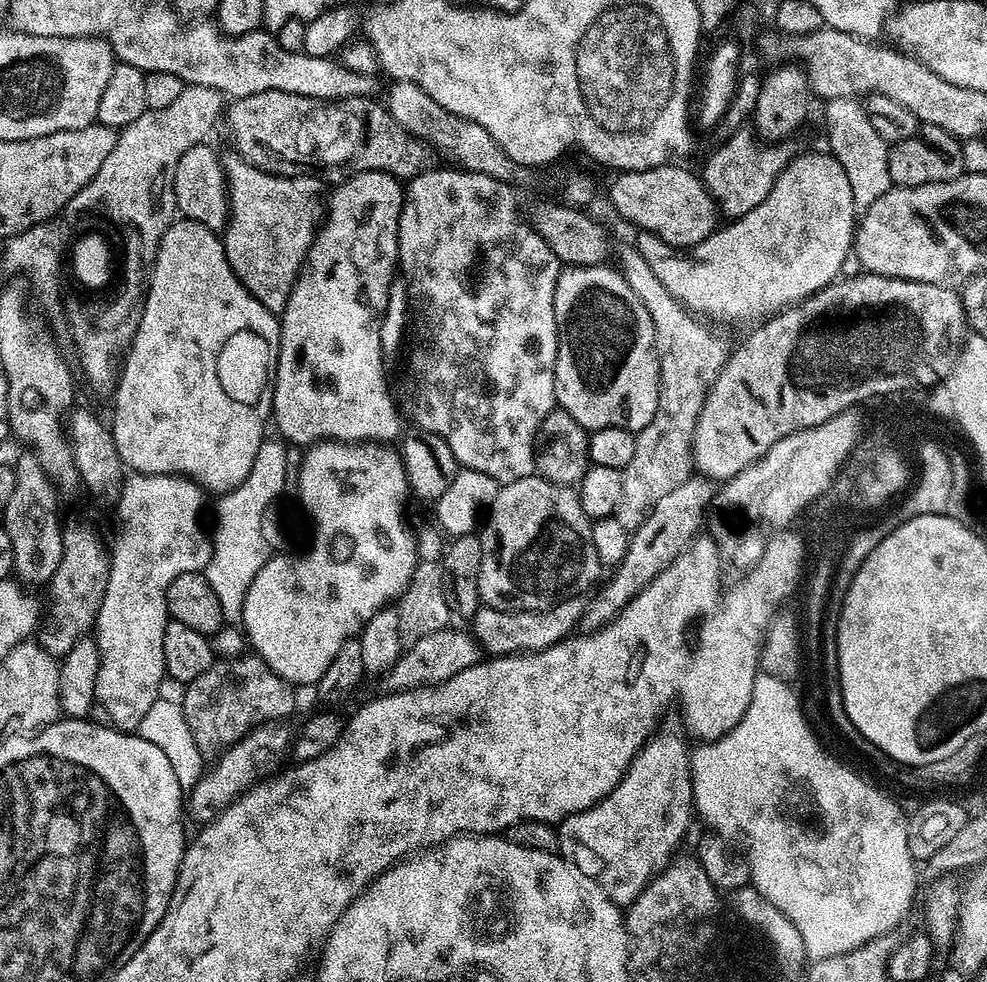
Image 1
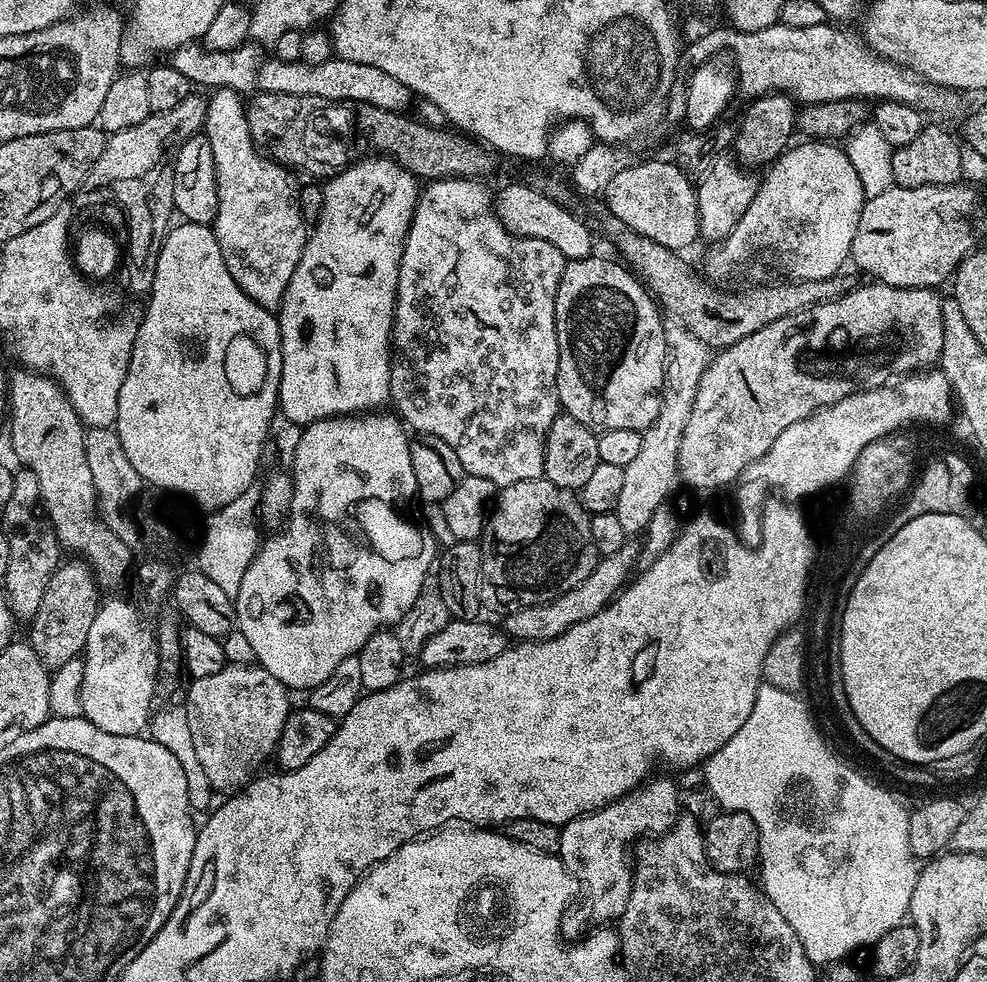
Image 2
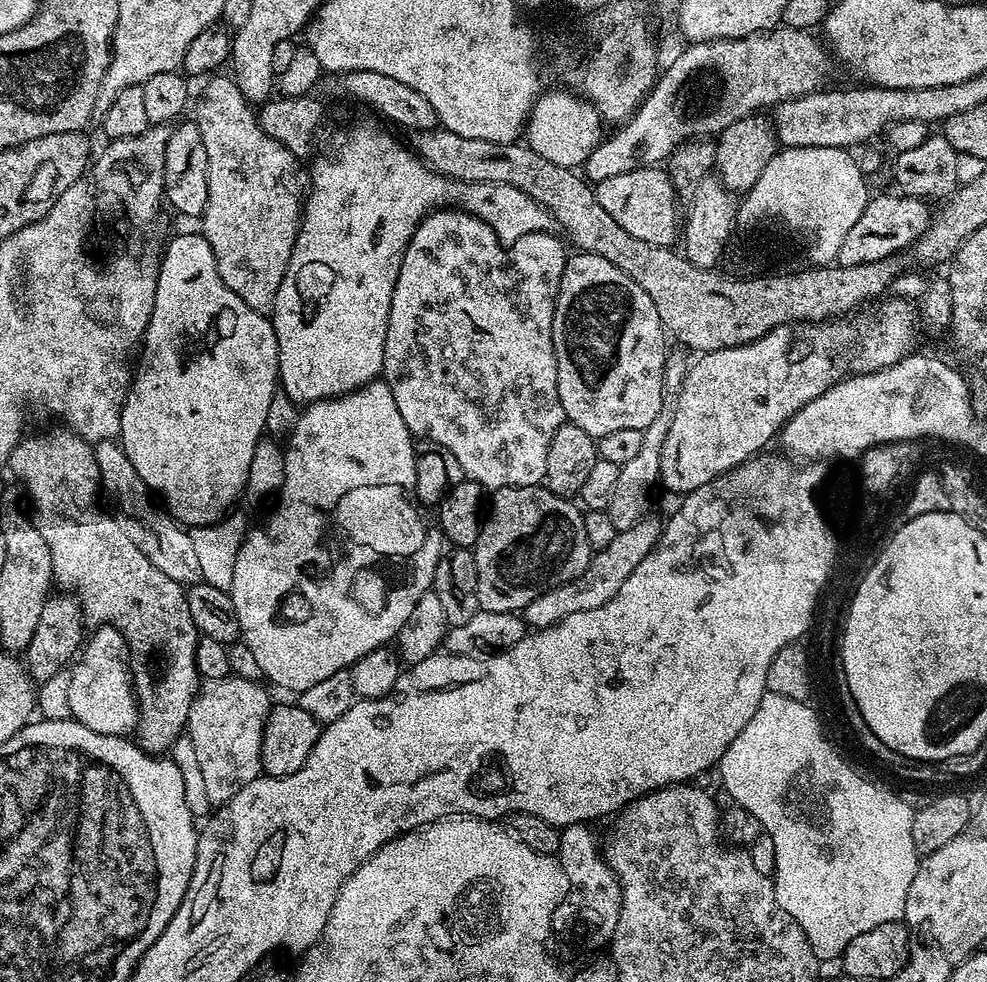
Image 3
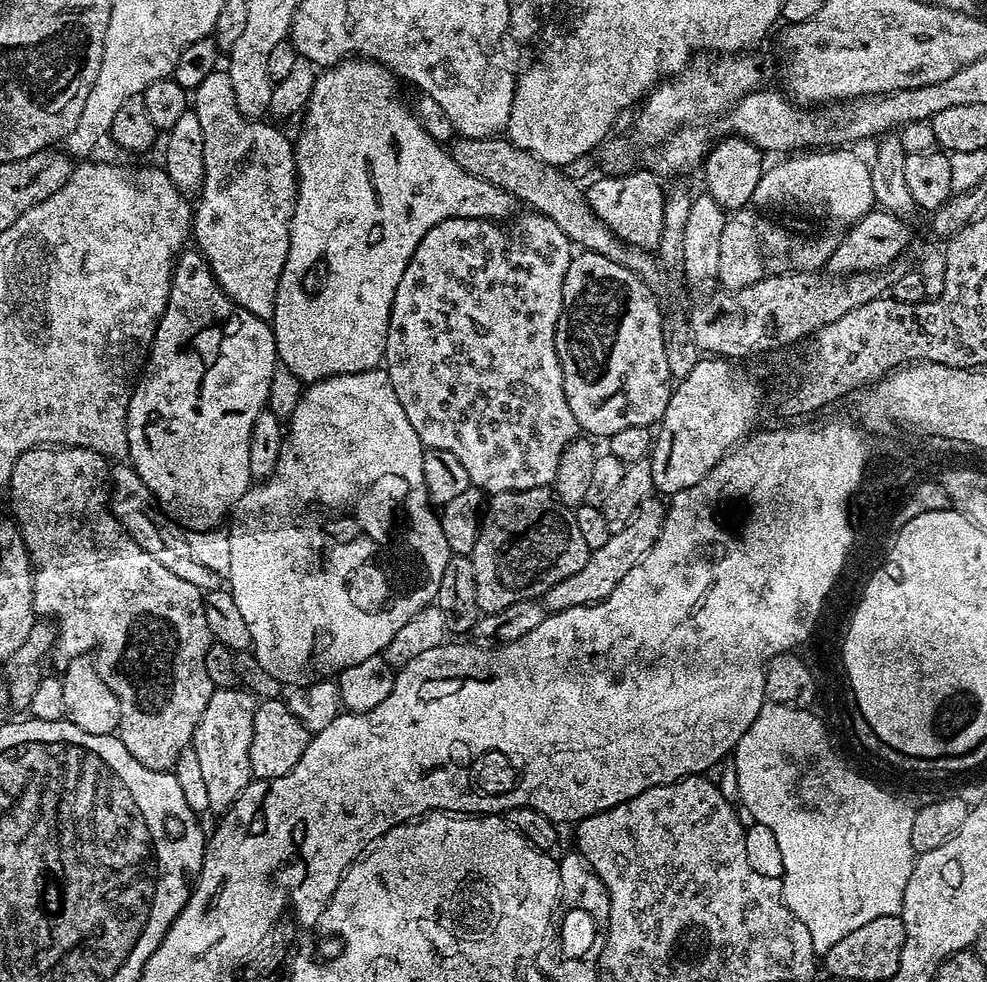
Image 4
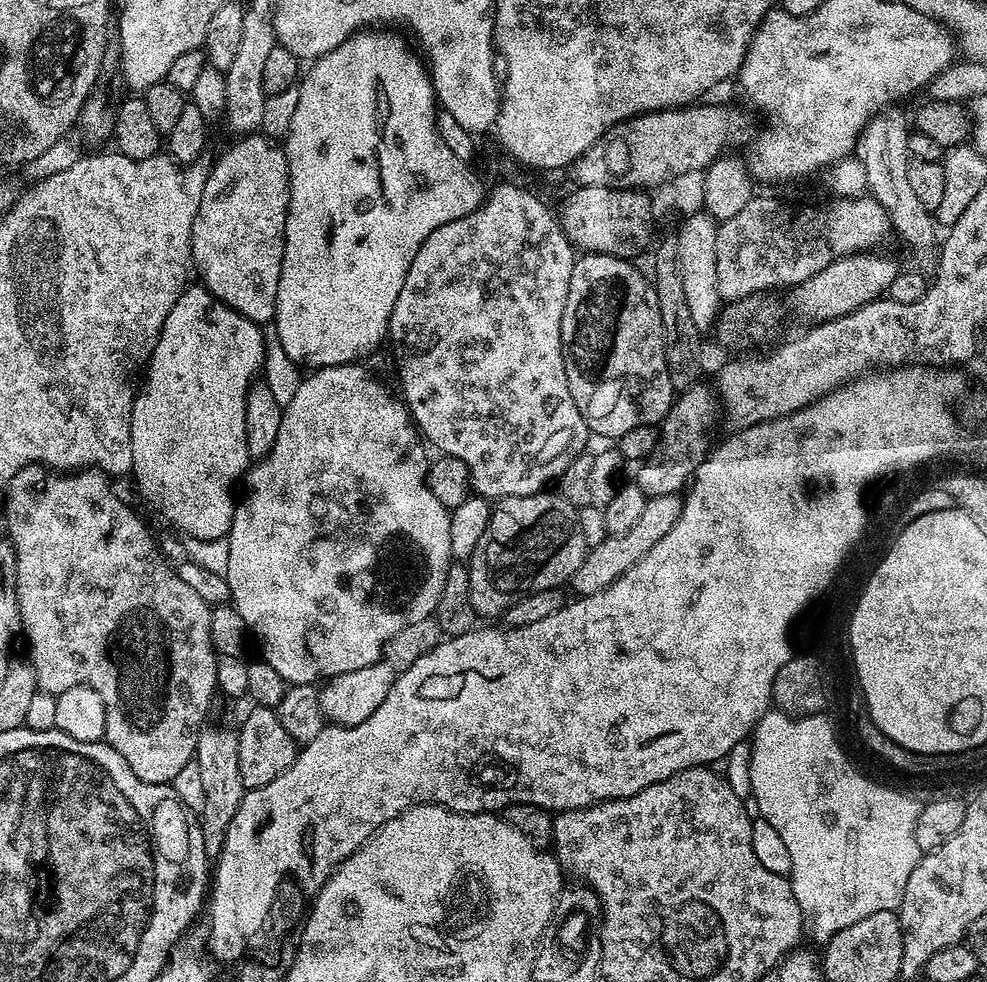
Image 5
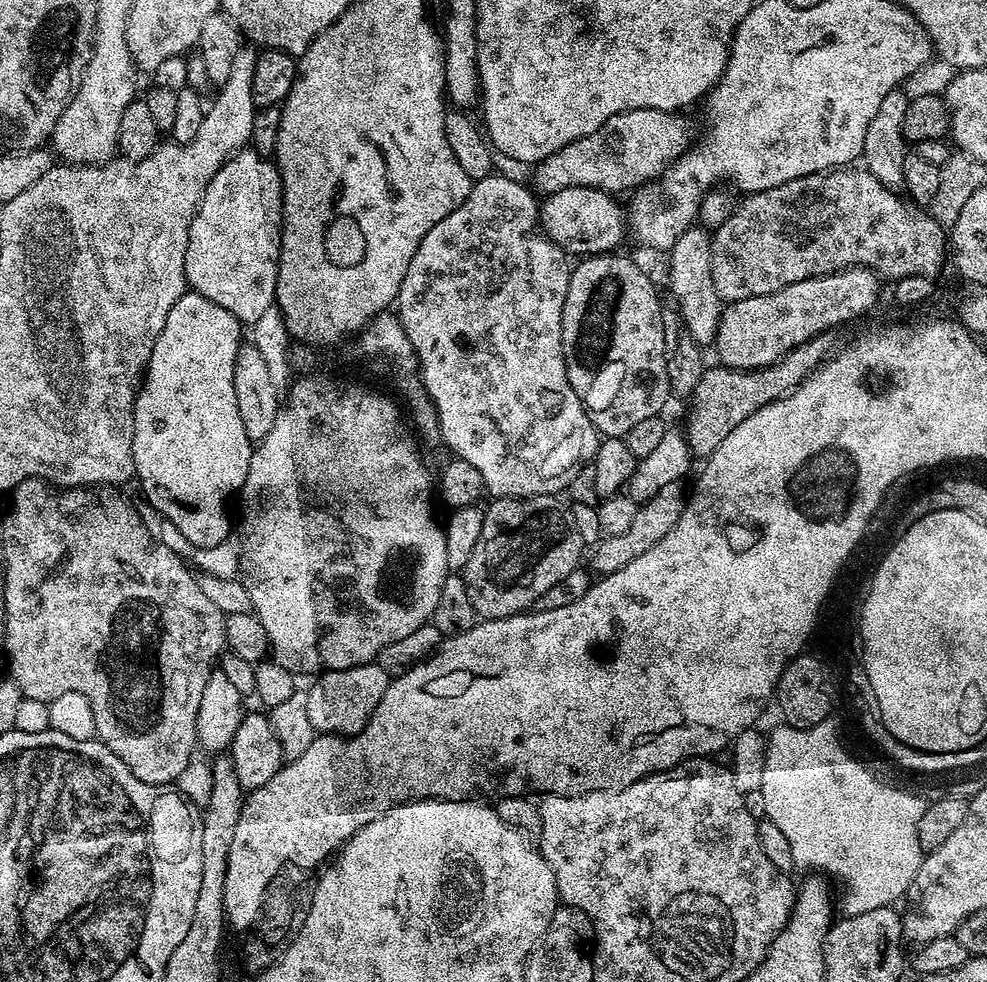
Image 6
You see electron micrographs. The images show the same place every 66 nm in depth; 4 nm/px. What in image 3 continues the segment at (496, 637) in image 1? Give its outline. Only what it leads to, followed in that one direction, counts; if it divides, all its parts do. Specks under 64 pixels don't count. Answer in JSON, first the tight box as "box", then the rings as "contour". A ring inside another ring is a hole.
{"box":[522,514,662,630],"contour":[[[649,514],[634,522],[634,526],[617,532],[610,546],[593,551],[591,562],[577,580],[559,584],[549,592],[538,594],[534,602],[527,604],[522,610],[525,624],[532,630],[548,628],[562,618],[570,618],[570,614],[579,614],[582,610],[598,610],[598,606],[610,602],[610,598],[614,598],[614,594],[618,594],[620,587],[626,583],[626,578],[634,574],[638,562],[652,553],[660,540],[661,531],[662,520],[655,514]]]}

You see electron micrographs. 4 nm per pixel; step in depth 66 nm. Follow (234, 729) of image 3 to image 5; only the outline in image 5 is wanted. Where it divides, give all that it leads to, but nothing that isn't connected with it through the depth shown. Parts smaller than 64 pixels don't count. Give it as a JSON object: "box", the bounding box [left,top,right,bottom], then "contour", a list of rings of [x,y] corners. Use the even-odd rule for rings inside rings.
{"box":[194,727,245,858],"contour":[[[205,727],[196,743],[194,762],[202,773],[202,787],[206,794],[206,806],[198,813],[202,838],[203,852],[209,858],[219,856],[222,842],[226,838],[226,830],[230,830],[230,821],[242,802],[245,794],[242,782],[242,770],[238,770],[238,735],[228,728]]]}

